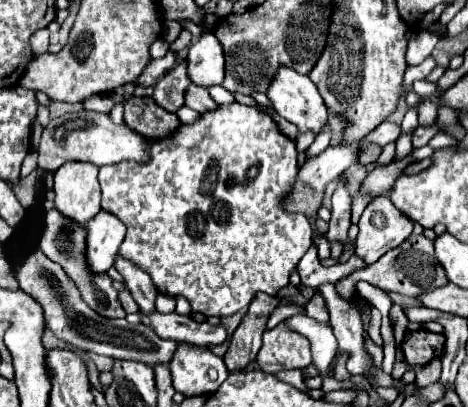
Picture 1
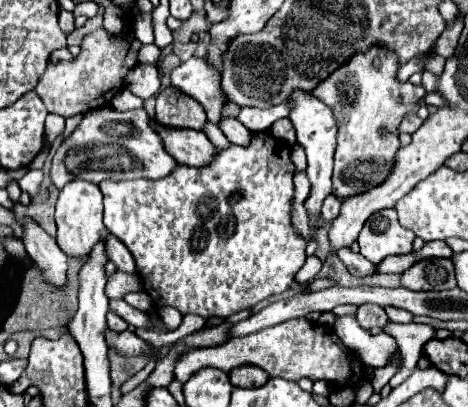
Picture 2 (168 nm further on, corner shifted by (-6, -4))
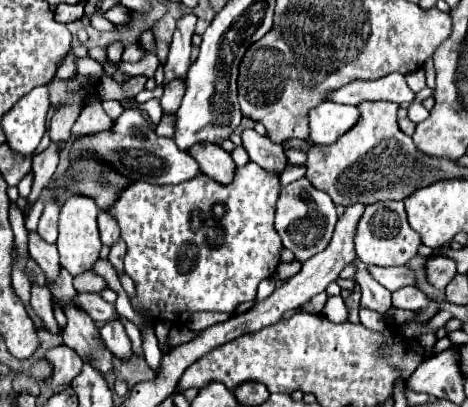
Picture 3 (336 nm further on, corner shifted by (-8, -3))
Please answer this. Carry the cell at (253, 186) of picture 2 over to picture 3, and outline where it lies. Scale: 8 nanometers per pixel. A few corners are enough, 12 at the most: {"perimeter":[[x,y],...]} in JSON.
{"perimeter":[[280,175],[134,181],[132,305],[182,327],[274,277]]}

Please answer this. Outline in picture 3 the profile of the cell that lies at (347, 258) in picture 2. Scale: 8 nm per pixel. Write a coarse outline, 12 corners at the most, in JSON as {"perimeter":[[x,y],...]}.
{"perimeter":[[368,267],[388,291],[414,285],[406,267]]}

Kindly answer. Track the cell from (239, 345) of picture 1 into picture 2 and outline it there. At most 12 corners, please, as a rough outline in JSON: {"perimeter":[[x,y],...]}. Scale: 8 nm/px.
{"perimeter":[[234,368],[230,382],[260,388],[270,376],[260,368]]}

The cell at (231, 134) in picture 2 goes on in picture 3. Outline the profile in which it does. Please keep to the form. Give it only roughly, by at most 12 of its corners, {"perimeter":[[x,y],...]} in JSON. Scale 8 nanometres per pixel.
{"perimeter":[[244,129],[242,145],[260,167],[282,173],[284,149],[254,129]]}

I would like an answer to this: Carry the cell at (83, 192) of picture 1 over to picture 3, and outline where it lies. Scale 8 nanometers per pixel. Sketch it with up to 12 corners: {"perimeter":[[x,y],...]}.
{"perimeter":[[70,195],[60,209],[60,265],[92,269],[102,241],[98,207]]}

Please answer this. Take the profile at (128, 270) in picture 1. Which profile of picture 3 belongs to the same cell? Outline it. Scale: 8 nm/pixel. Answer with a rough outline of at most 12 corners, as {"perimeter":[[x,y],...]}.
{"perimeter":[[106,211],[98,215],[102,243],[120,239],[118,223]]}

